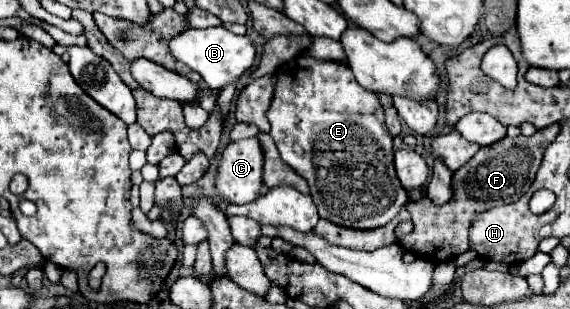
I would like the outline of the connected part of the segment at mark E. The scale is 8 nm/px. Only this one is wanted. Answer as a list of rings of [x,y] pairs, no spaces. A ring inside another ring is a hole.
[[[306,52],[282,64],[276,70],[274,98],[268,110],[270,136],[274,138],[282,160],[310,184],[310,196],[318,206],[320,218],[348,228],[378,228],[390,222],[408,200],[394,170],[392,136],[384,124],[384,112],[378,94],[362,88],[350,68],[338,60],[318,60]]]

